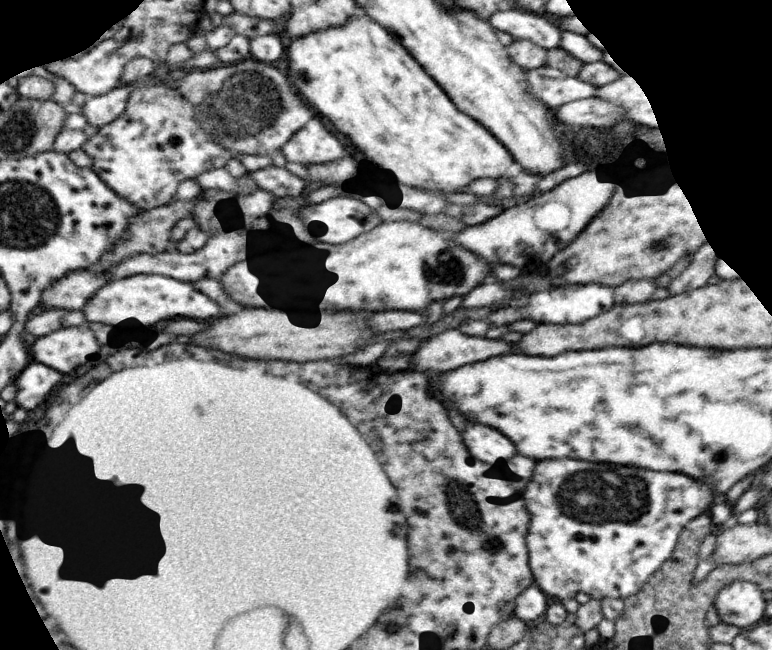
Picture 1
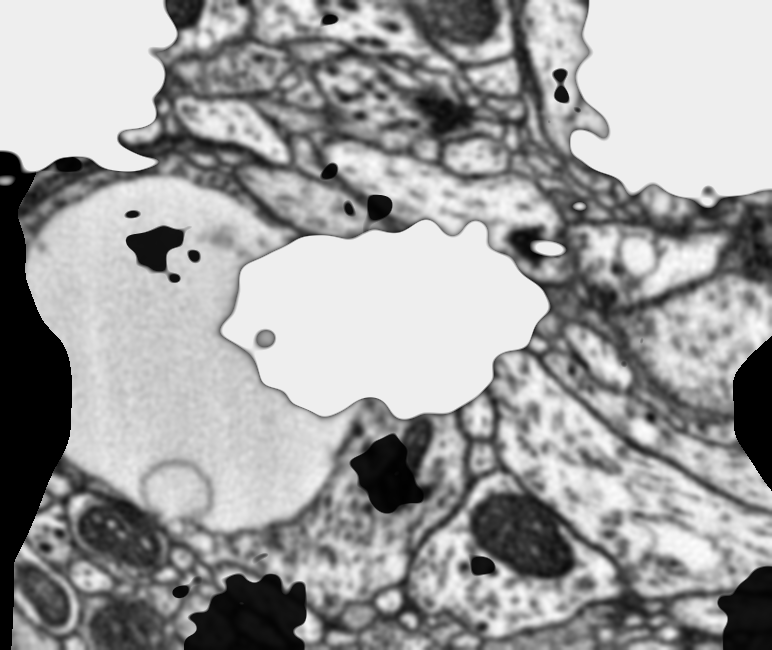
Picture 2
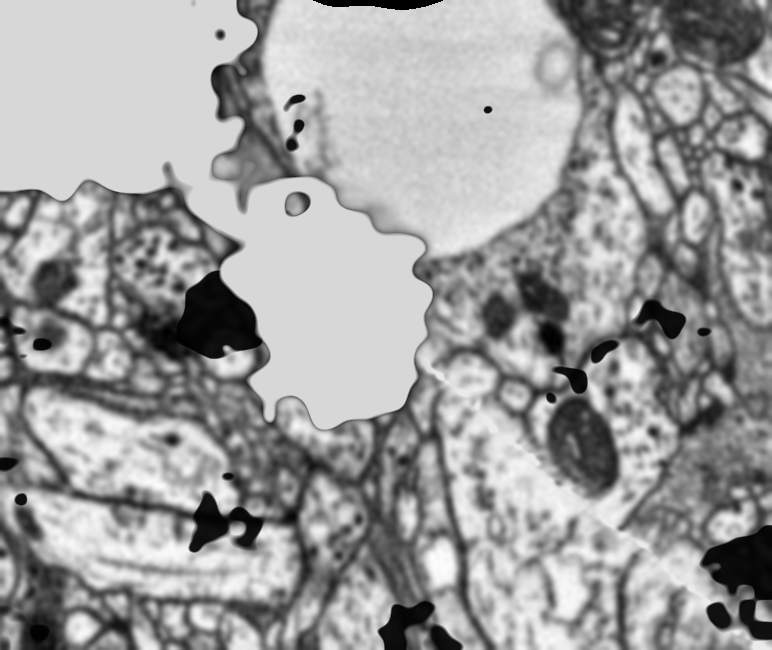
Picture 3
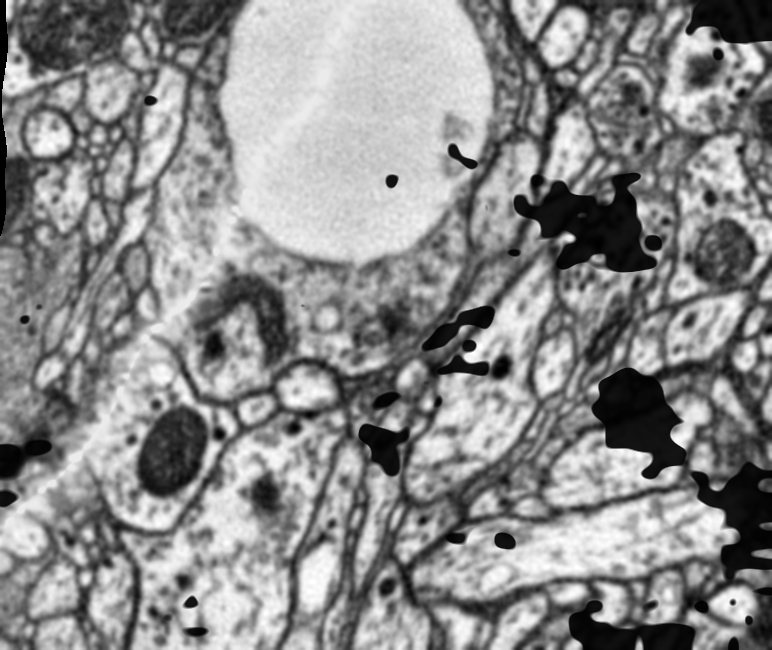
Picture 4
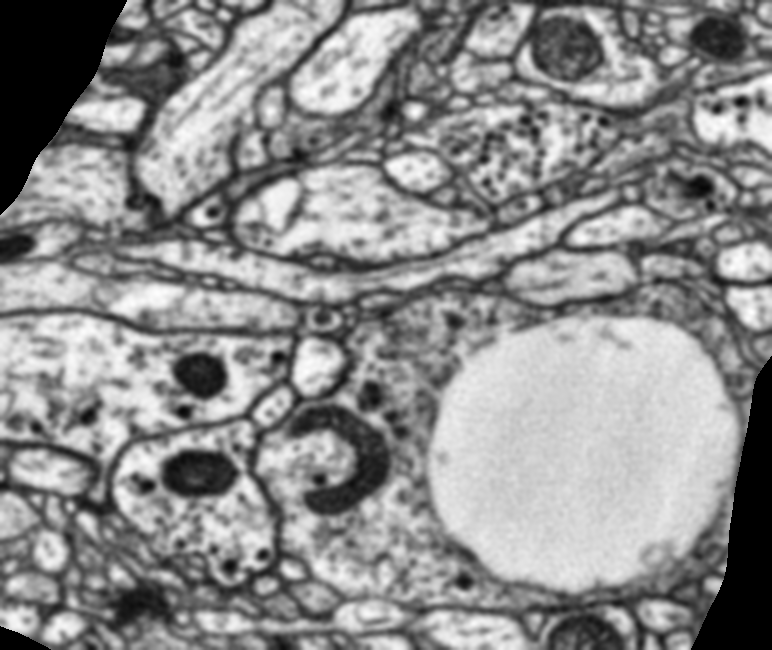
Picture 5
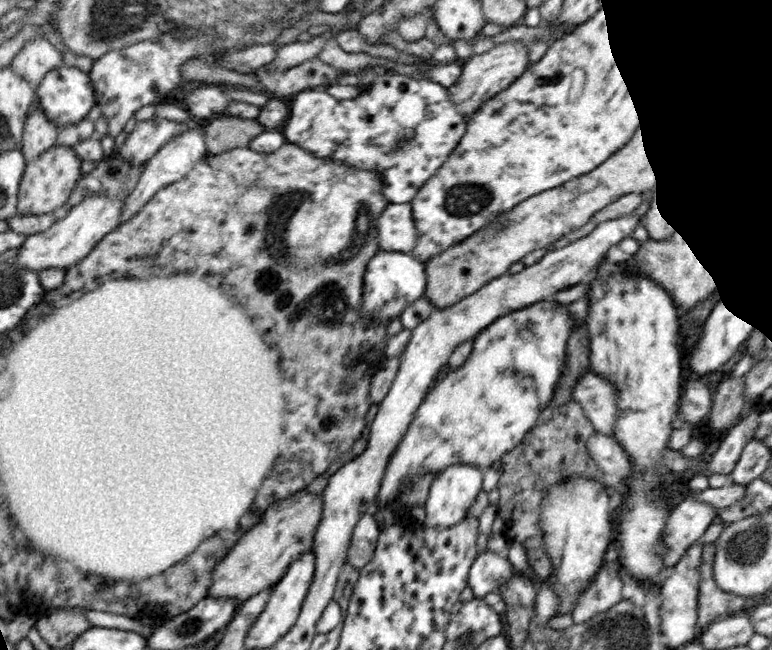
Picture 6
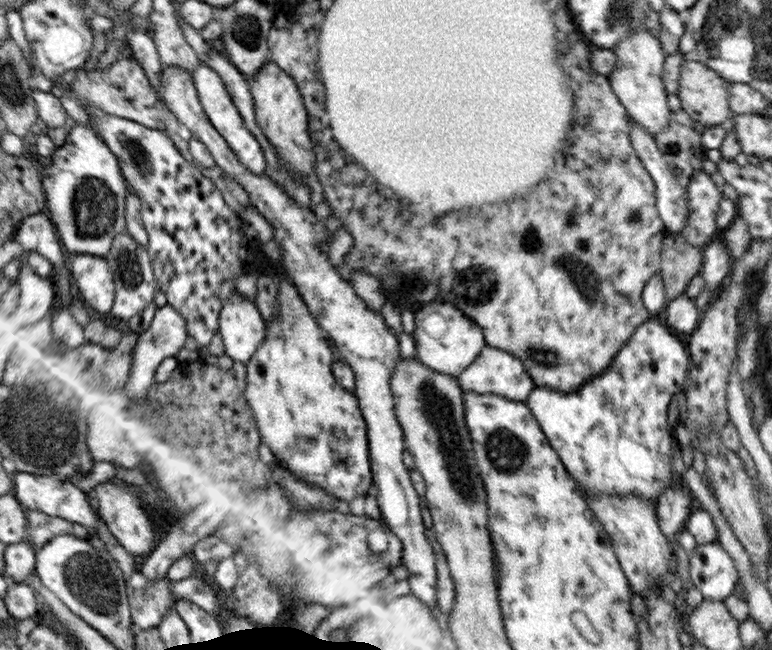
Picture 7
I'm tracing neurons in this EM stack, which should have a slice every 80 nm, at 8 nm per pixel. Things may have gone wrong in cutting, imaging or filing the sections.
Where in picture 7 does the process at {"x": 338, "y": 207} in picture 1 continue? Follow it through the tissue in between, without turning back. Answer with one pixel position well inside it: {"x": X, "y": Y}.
{"x": 243, "y": 329}

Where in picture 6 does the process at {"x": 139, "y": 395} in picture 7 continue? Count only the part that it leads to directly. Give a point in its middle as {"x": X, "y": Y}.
{"x": 489, "y": 571}

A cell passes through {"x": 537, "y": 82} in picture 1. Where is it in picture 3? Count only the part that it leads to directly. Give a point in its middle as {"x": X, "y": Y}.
{"x": 205, "y": 616}

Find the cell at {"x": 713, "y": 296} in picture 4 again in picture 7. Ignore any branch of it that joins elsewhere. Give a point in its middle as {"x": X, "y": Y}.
{"x": 93, "y": 275}

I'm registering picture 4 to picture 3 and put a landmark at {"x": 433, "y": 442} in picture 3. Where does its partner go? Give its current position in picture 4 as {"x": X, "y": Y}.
{"x": 348, "y": 453}

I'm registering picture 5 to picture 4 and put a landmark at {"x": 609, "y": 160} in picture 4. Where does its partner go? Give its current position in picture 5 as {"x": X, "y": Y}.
{"x": 625, "y": 187}

